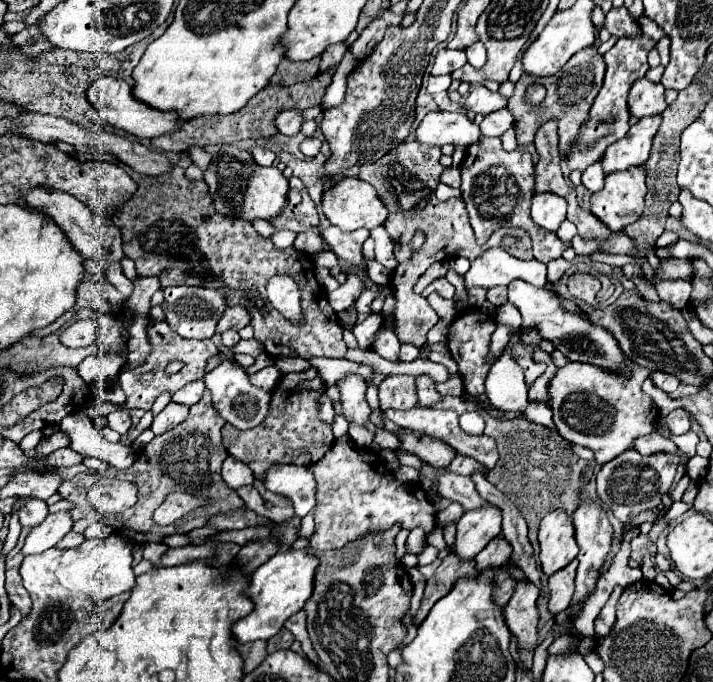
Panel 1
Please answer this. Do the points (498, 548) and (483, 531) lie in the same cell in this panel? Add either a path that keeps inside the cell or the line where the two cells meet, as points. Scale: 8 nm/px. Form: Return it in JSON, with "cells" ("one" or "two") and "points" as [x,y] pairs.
{"cells":"two","points":[[475,560],[476,556],[490,543],[490,540],[493,540],[496,536],[501,535]]}

